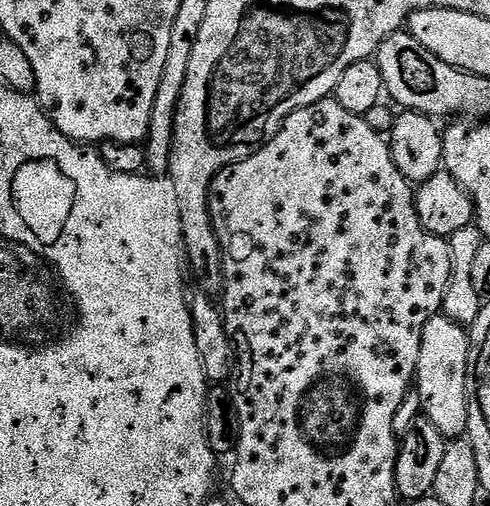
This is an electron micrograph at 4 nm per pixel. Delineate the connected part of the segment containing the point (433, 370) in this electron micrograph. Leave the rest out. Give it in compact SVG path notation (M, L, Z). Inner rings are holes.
M439 315L426 322L414 390L420 395L423 416L446 438L460 438L468 431L468 337L469 329L449 316Z

